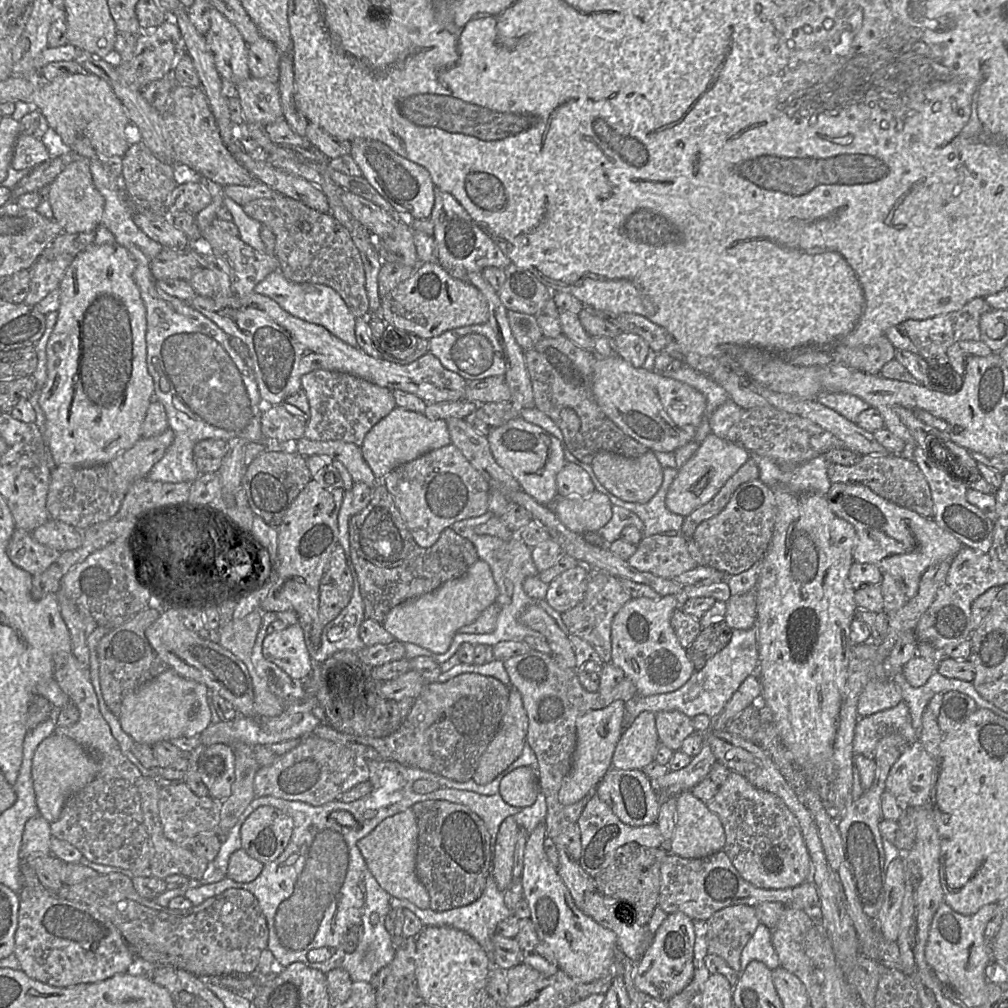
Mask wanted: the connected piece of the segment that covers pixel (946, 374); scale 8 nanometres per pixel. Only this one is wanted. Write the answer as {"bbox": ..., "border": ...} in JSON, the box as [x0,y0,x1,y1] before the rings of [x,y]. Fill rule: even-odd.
{"bbox":[895,349,962,394],"border":[[[895,349],[896,359],[918,381],[930,390],[944,394],[954,394],[962,385],[962,376],[958,374],[945,351],[947,362],[942,359],[942,365],[923,359],[918,353]]]}

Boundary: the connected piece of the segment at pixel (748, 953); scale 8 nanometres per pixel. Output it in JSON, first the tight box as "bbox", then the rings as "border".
{"bbox":[738,923,780,975],"border":[[[762,923],[757,926],[742,950],[738,974],[741,975],[749,962],[753,960],[762,962],[771,971],[780,966],[778,955],[772,944],[772,931]]]}

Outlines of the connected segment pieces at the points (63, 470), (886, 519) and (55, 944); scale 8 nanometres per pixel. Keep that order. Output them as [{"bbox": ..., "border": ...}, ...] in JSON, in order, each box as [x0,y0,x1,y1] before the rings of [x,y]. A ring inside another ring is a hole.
[{"bbox":[46,429,174,530],"border":[[[167,429],[163,433],[141,438],[130,449],[120,453],[108,463],[97,466],[54,466],[49,483],[46,507],[50,519],[85,530],[114,516],[120,509],[130,486],[138,479],[147,477],[174,440],[174,433]]]},{"bbox":[827,483,963,600],"border":[[[834,483],[830,486],[827,499],[832,512],[855,529],[853,561],[873,564],[882,573],[891,575],[908,600],[917,594],[920,580],[929,567],[947,558],[954,558],[963,547],[933,518],[923,517],[886,500],[867,486]]]},{"bbox":[13,887,137,987],"border":[[[24,887],[18,893],[20,908],[13,956],[19,961],[20,970],[30,978],[51,986],[68,987],[105,980],[126,972],[135,962],[137,957],[118,928],[91,906],[60,898],[44,887]]]}]

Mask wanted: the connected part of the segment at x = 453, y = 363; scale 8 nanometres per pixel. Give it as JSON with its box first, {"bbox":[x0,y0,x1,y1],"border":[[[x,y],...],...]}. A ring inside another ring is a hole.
{"bbox":[429,322,506,381],"border":[[[487,322],[455,328],[430,339],[429,353],[437,357],[444,368],[459,374],[466,381],[504,376],[506,372],[503,345]]]}

